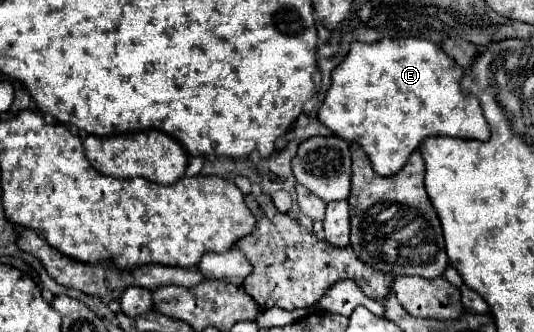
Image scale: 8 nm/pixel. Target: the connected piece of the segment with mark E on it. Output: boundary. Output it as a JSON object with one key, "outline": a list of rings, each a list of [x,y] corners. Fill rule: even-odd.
{"outline":[[[381,39],[377,43],[353,41],[347,57],[333,69],[331,87],[317,113],[317,119],[333,131],[333,135],[357,143],[367,153],[373,169],[389,177],[397,173],[407,157],[419,147],[421,139],[431,135],[463,137],[463,139],[489,139],[489,125],[483,117],[481,105],[475,97],[463,97],[459,81],[463,67],[457,67],[435,43],[425,39]]]}

